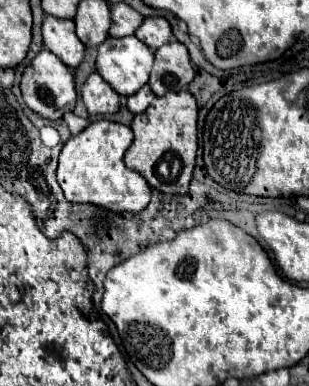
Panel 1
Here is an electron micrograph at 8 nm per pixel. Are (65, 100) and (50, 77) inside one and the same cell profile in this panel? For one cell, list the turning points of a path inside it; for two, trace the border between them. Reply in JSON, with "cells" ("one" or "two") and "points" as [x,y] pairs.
{"cells":"one","points":[[68,92]]}

